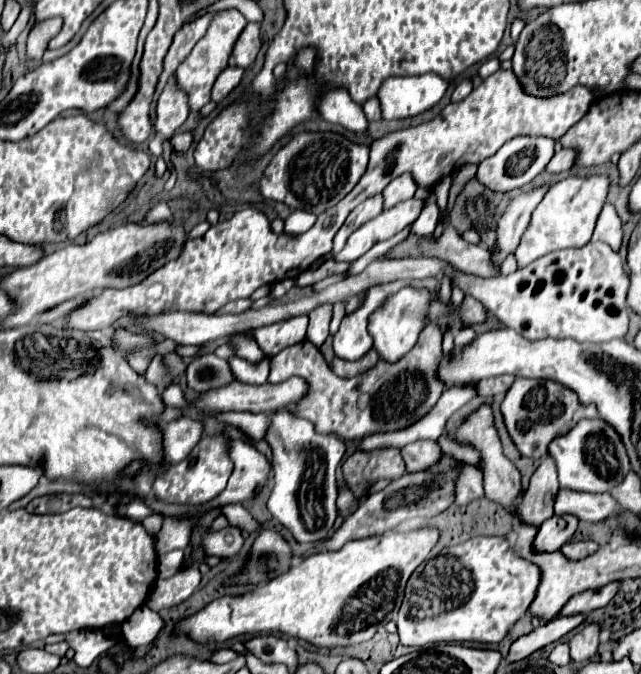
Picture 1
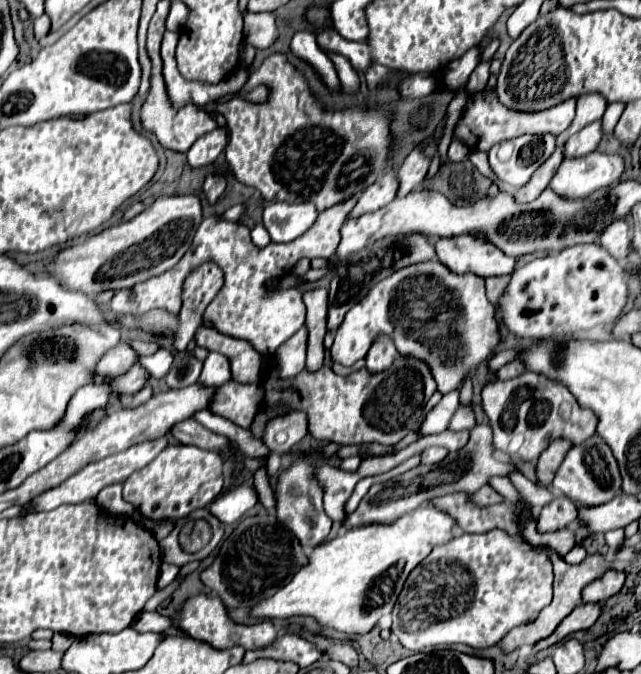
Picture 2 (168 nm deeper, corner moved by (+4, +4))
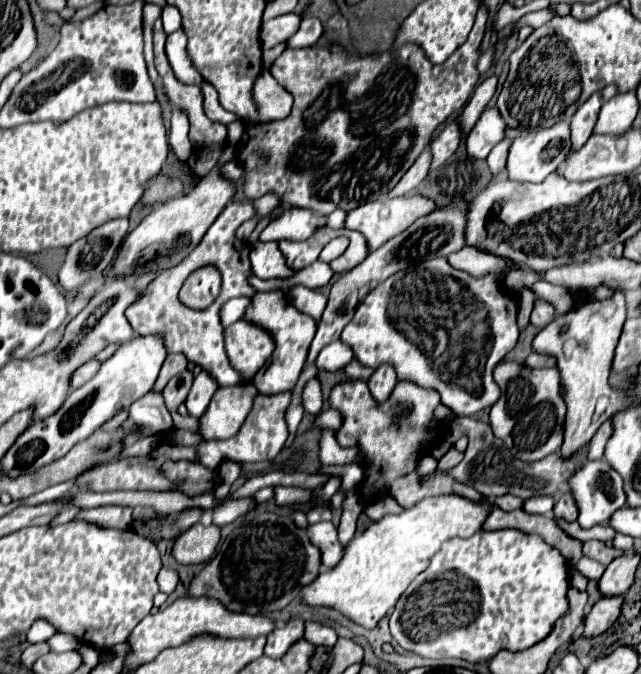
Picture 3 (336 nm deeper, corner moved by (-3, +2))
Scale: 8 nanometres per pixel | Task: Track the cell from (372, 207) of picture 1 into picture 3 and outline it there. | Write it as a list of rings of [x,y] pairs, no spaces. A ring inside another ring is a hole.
[[[429,148],[415,160],[415,164],[405,172],[405,176],[397,182],[397,186],[389,192],[391,198],[397,198],[397,196],[407,196],[411,190],[415,190],[423,180],[425,176],[429,174],[429,166],[431,166],[431,156],[429,156]]]

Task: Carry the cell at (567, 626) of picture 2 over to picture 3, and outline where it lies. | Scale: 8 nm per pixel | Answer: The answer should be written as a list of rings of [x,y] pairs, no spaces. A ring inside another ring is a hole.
[[[603,596],[585,618],[585,636],[603,634],[621,614],[623,596]]]

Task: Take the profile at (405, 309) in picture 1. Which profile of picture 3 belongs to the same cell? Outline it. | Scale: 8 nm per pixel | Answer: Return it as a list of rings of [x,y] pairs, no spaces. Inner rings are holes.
[[[383,364],[383,366],[379,366],[379,368],[373,372],[373,376],[369,378],[367,384],[369,384],[371,396],[373,396],[377,402],[385,402],[385,400],[391,396],[395,384],[397,384],[397,374],[393,372],[393,368],[391,368],[389,364]]]

